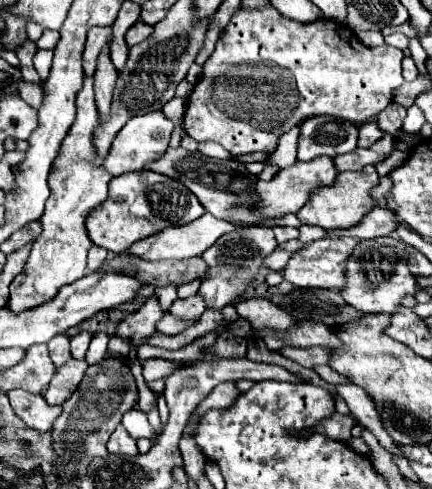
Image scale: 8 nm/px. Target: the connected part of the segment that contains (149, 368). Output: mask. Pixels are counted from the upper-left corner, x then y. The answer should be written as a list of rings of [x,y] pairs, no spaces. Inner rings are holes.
[[[154,357],[154,359],[148,359],[148,361],[144,363],[144,371],[142,371],[144,381],[150,383],[150,381],[154,381],[154,379],[166,377],[166,373],[168,373],[172,367],[174,367],[174,361],[156,359],[156,357]]]

